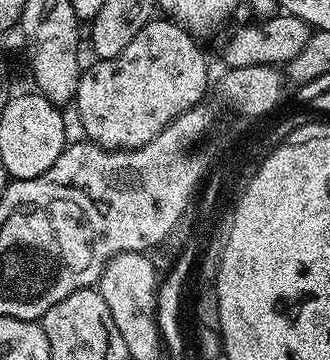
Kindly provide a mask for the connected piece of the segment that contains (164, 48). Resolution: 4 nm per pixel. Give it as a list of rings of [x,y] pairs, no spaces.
[[[158,16],[136,32],[124,52],[114,58],[94,60],[87,70],[85,67],[78,80],[76,105],[80,120],[84,120],[87,139],[105,150],[135,150],[153,140],[172,120],[199,105],[205,99],[202,97],[206,94],[210,74],[206,71],[206,58],[194,41],[196,38],[191,31],[165,16]]]

